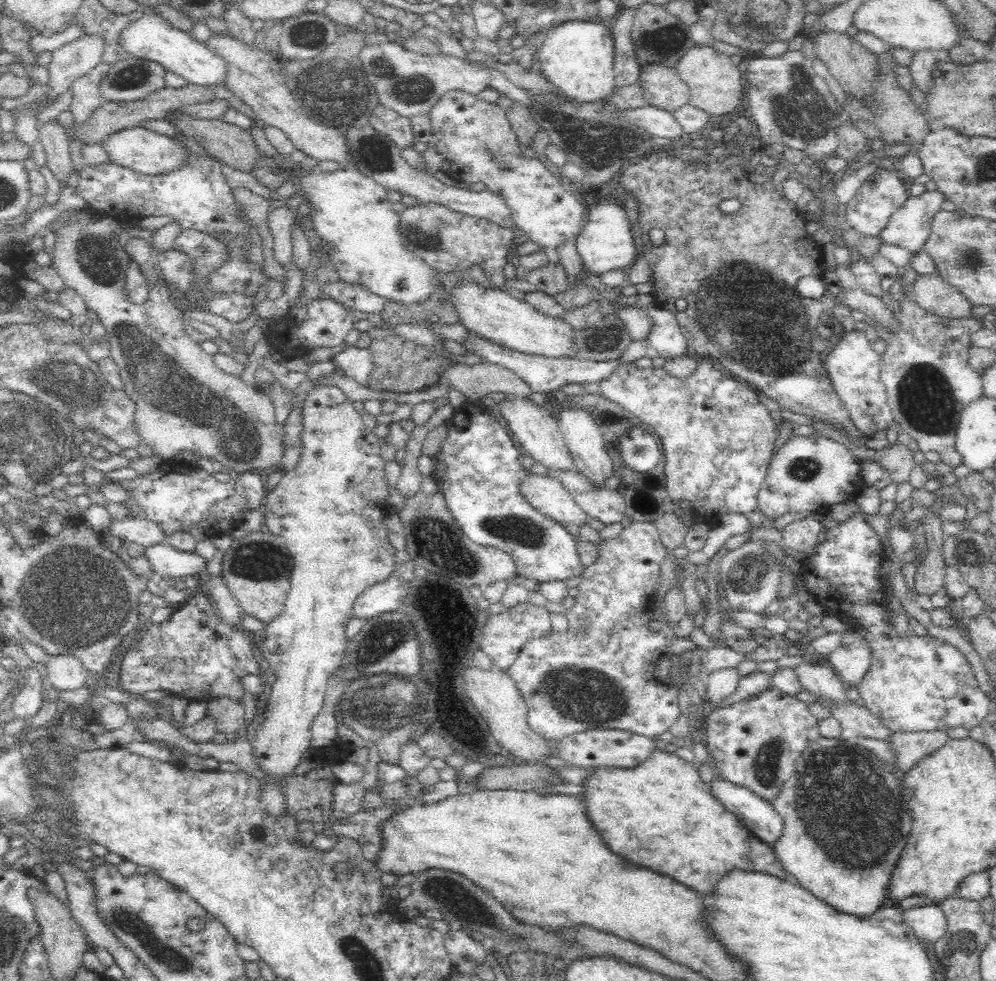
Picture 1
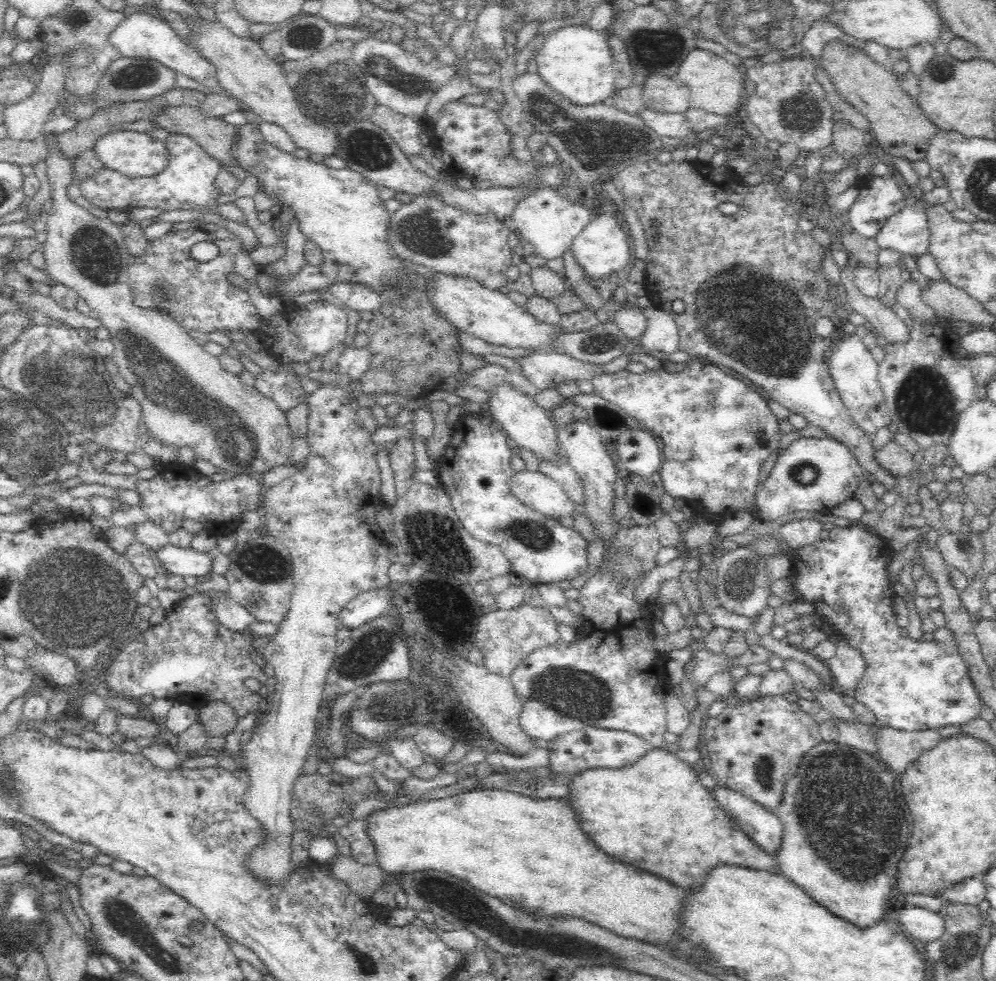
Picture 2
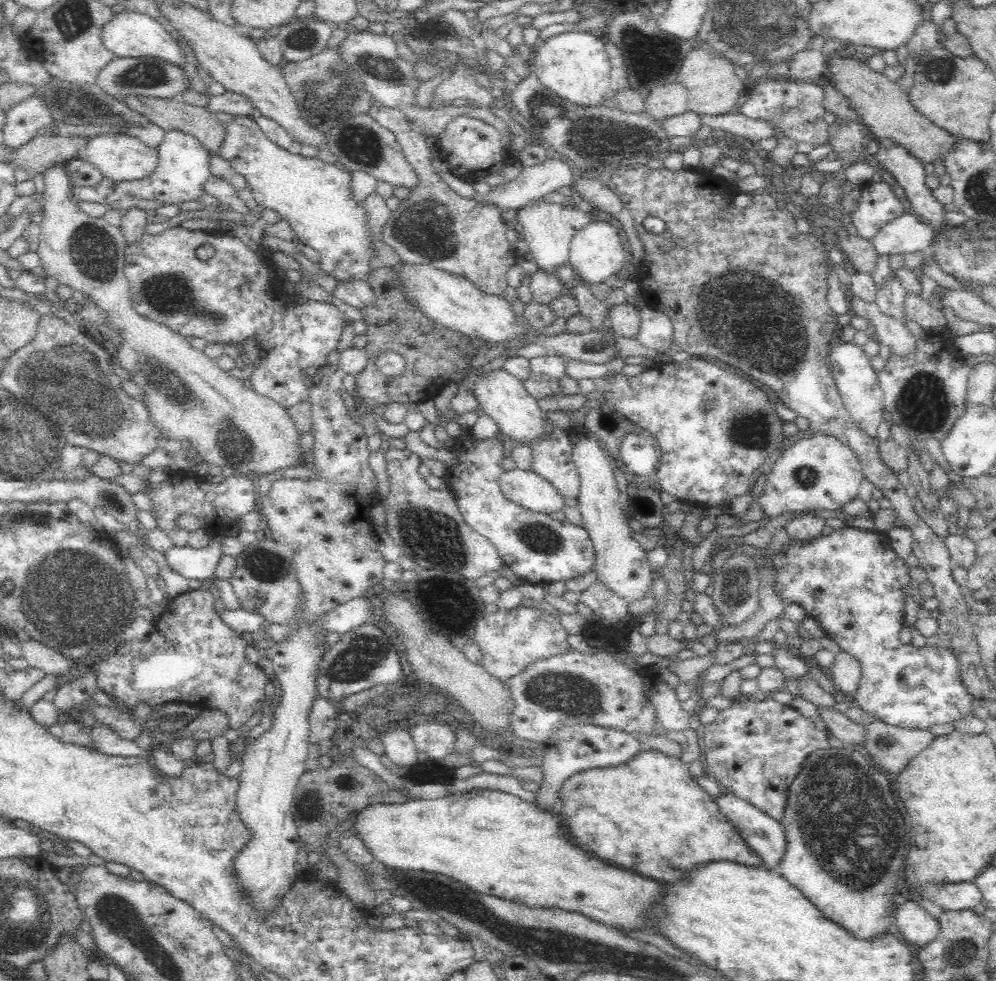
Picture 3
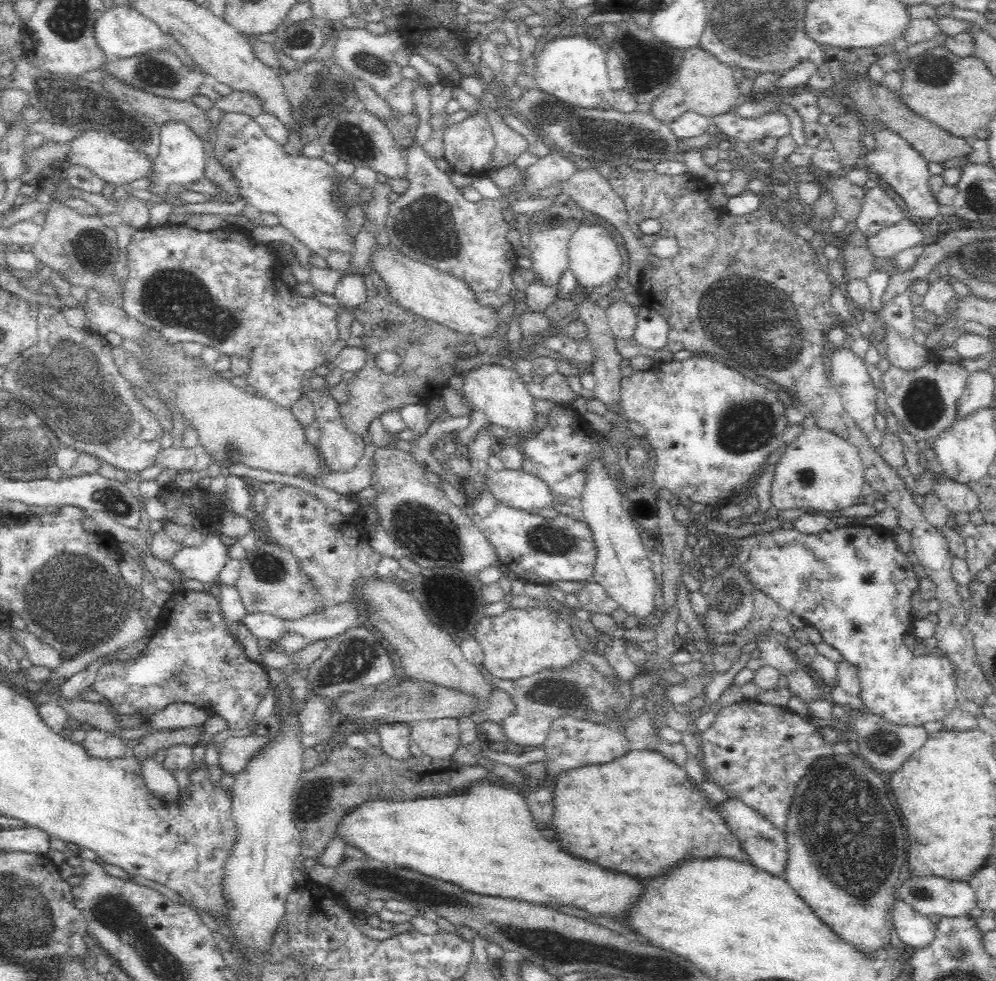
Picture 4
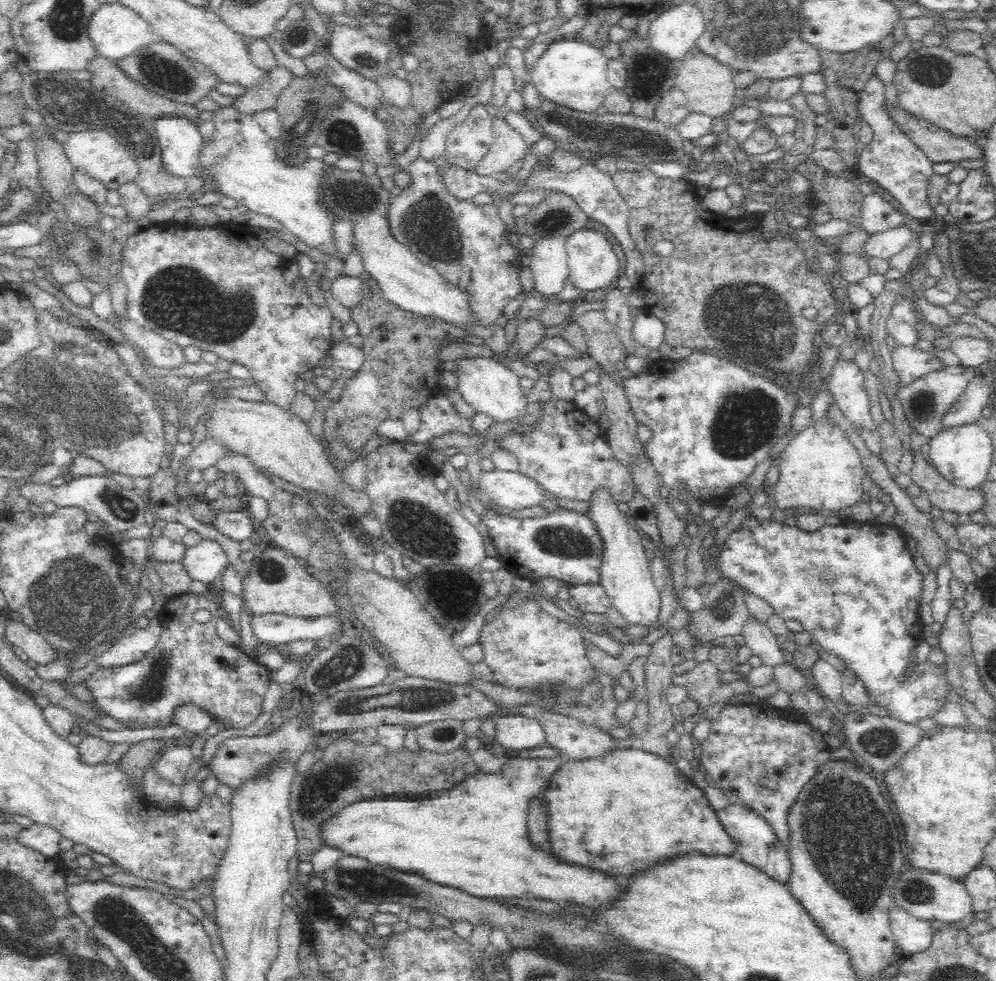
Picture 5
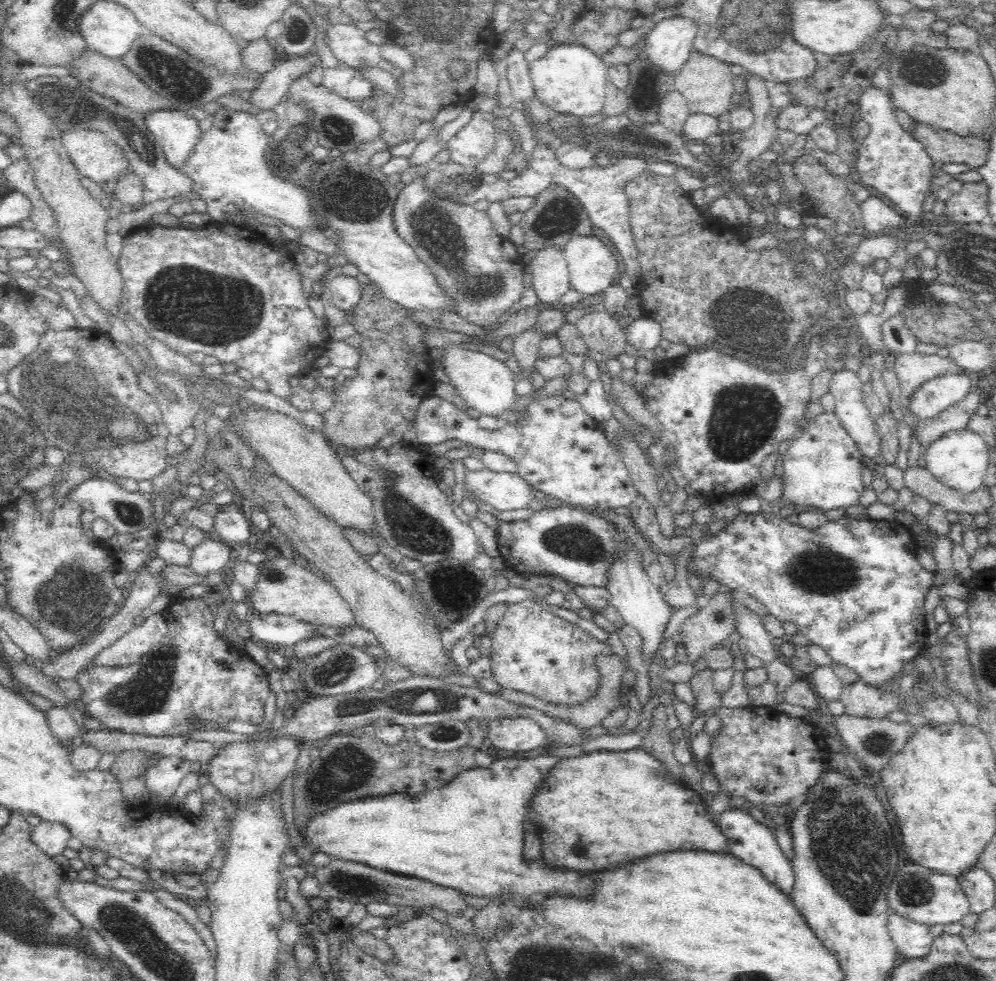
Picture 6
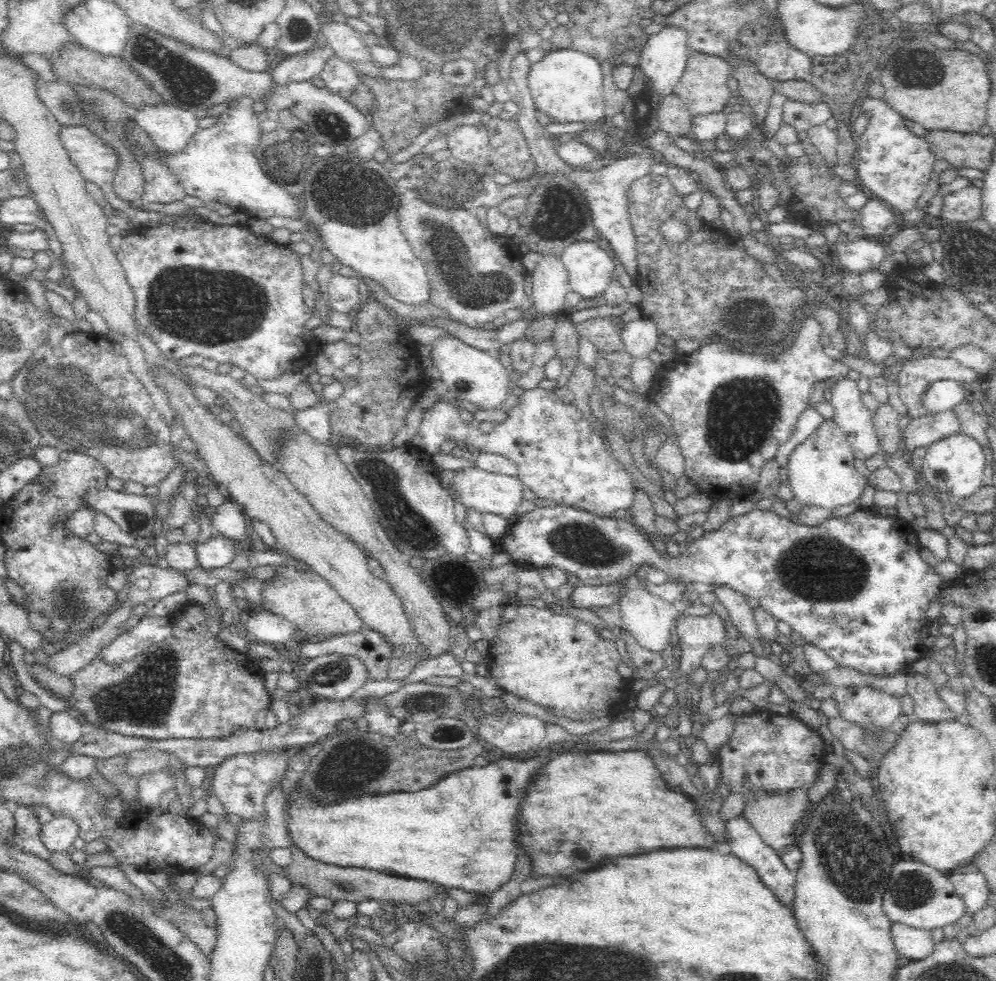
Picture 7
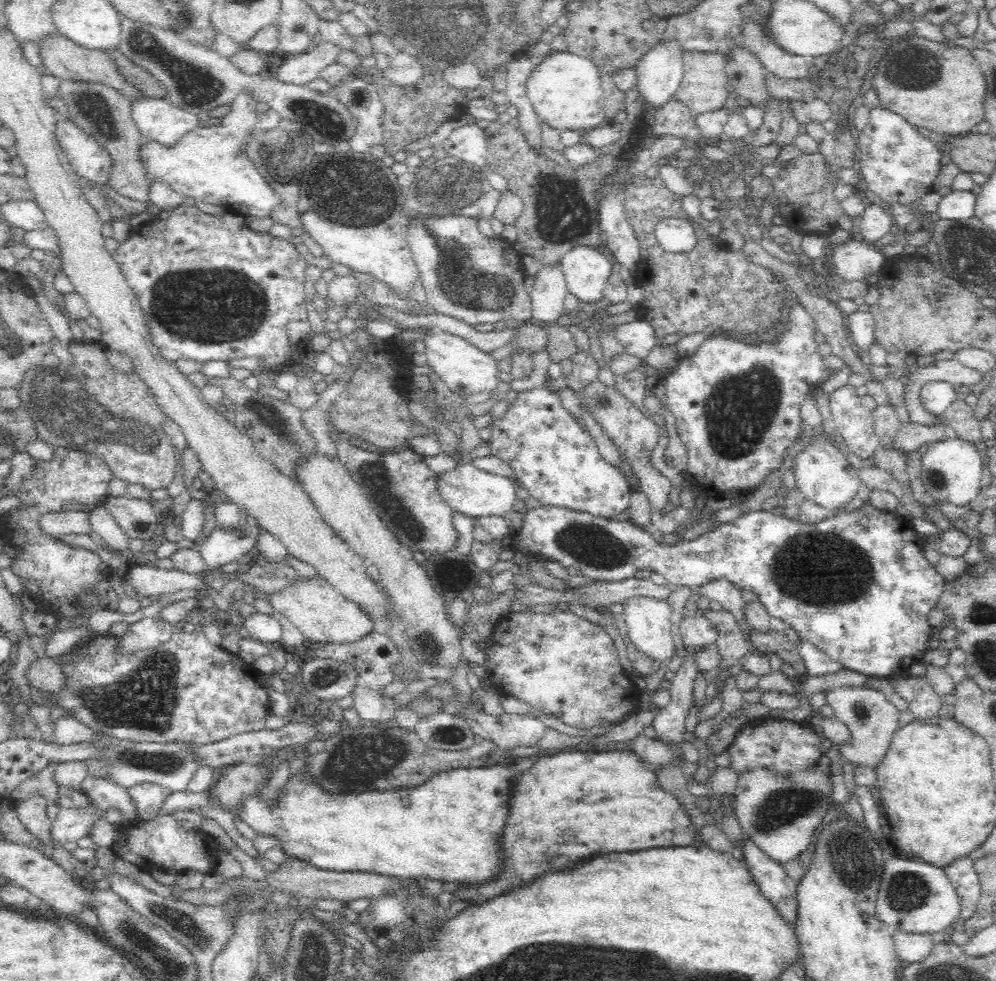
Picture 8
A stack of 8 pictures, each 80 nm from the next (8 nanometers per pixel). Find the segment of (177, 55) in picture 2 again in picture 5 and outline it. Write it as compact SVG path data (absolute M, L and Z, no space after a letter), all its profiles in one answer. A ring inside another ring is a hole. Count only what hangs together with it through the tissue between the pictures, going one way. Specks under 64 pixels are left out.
M118 2L102 3L89 16L86 32L96 55L117 61L138 47L159 38L151 28L132 9Z

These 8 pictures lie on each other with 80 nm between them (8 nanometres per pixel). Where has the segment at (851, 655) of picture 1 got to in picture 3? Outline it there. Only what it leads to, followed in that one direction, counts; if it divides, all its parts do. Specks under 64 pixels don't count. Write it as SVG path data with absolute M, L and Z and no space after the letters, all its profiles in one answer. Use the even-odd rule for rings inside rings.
M841 650L835 655L832 666L831 680L835 690L841 691L846 697L853 697L858 690L861 677L861 665L855 658L848 656Z

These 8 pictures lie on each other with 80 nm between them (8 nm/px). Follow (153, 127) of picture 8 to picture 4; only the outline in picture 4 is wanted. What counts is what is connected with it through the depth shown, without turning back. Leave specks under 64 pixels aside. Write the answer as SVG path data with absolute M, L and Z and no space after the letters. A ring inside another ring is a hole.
M171 120L160 123L159 128L159 154L152 174L152 190L154 194L182 194L186 192L183 186L190 181L204 176L204 147L203 140L196 131L192 130L184 121Z

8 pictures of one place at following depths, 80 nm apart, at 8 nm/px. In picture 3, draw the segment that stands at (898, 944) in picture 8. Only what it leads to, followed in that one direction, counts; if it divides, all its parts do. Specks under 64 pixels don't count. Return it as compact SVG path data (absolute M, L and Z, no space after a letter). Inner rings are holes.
M902 898L893 908L893 917L904 942L908 945L926 946L940 932L939 919L934 919L928 911L915 902Z

